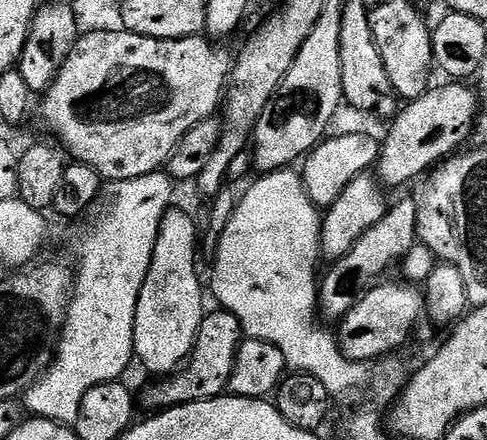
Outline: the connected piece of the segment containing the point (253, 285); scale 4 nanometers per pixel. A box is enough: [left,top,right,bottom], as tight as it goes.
[211,168,373,396]

